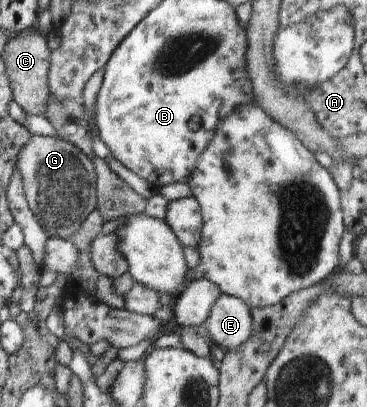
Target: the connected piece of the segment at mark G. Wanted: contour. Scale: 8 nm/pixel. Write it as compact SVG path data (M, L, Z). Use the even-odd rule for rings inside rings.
M31 135L17 155L24 195L31 212L48 237L71 240L96 208L96 172L93 161L77 145L59 137Z

